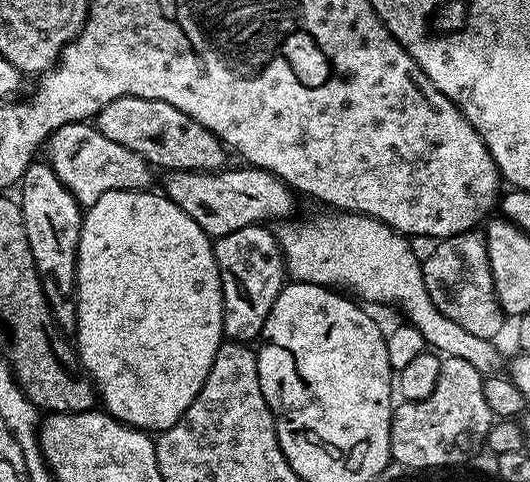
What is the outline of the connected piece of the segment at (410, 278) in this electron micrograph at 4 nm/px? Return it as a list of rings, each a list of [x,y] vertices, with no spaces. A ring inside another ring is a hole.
[[[326,214],[330,215],[316,216],[314,223],[286,221],[279,226],[282,228],[277,228],[278,244],[282,247],[282,257],[286,260],[286,269],[291,280],[300,283],[315,283],[331,289],[345,289],[347,292],[355,291],[355,293],[350,293],[357,296],[359,300],[367,299],[367,301],[362,300],[367,304],[399,303],[410,318],[407,320],[420,329],[427,348],[433,349],[439,356],[468,361],[468,365],[472,365],[484,377],[499,374],[503,370],[504,359],[502,363],[502,355],[497,347],[499,344],[495,340],[472,337],[472,333],[464,333],[460,325],[448,321],[448,317],[444,317],[444,313],[440,313],[440,309],[432,305],[432,297],[428,297],[428,289],[424,289],[420,255],[410,248],[411,240],[407,236],[398,234],[388,224],[381,223],[379,219],[373,219],[371,215]]]

